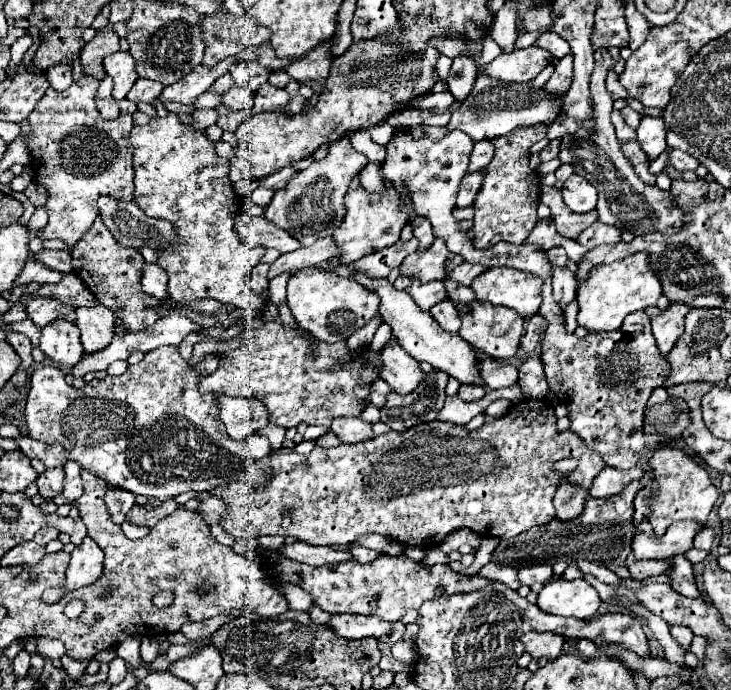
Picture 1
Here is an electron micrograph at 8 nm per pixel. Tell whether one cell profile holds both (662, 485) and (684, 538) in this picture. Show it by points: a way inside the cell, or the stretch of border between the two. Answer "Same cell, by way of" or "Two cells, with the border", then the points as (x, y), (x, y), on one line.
Two cells, with the border (635, 526), (648, 522), (653, 529), (653, 536), (663, 537), (674, 523), (683, 520), (692, 520), (699, 524), (706, 524)

